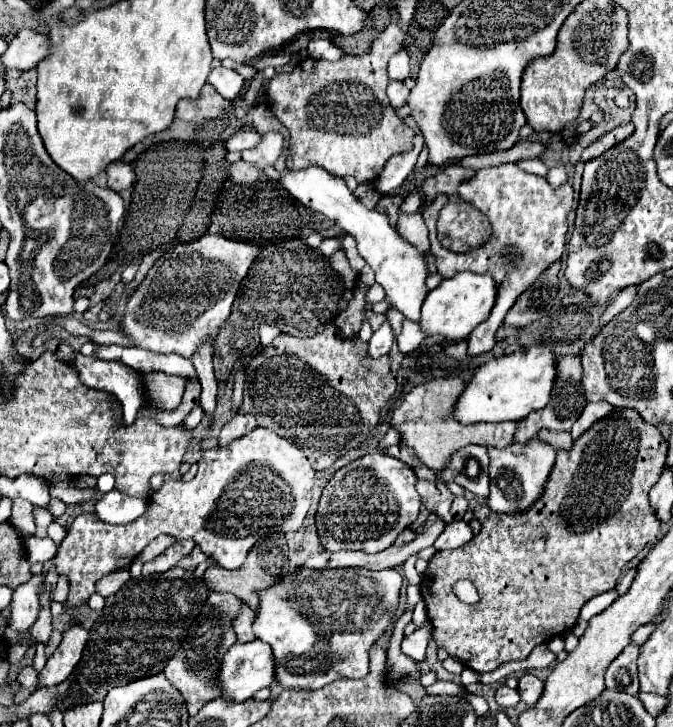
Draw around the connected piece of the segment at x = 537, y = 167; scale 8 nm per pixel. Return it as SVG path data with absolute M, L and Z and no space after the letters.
M521 160L521 162L517 162L517 166L519 166L523 172L537 174L537 176L547 176L547 166L545 166L541 160Z

